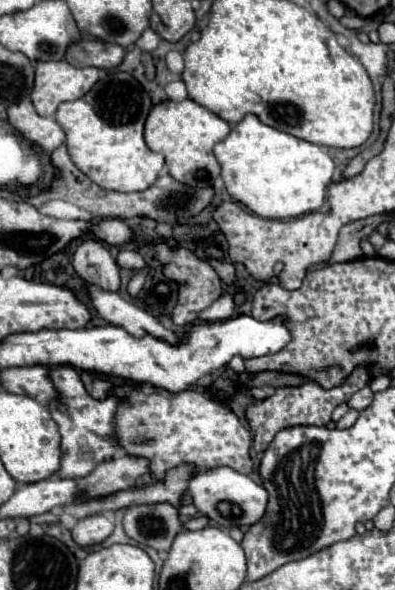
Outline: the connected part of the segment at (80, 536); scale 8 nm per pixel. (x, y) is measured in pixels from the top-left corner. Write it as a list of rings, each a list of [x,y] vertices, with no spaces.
[[[90,515],[76,523],[76,527],[72,529],[72,539],[80,547],[90,547],[90,545],[102,543],[112,533],[112,529],[114,529],[114,523],[104,515]]]

